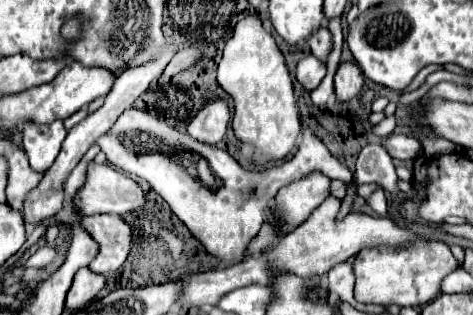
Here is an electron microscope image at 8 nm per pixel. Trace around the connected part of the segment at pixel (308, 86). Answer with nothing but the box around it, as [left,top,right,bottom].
[297,55,325,91]

